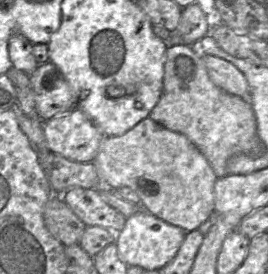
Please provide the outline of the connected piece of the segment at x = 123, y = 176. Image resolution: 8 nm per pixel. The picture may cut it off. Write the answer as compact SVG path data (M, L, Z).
M151 118L142 120L122 136L105 137L92 162L103 186L112 190L131 188L138 194L143 209L186 232L198 229L215 214L214 185L218 178L211 165L186 136L164 128Z

